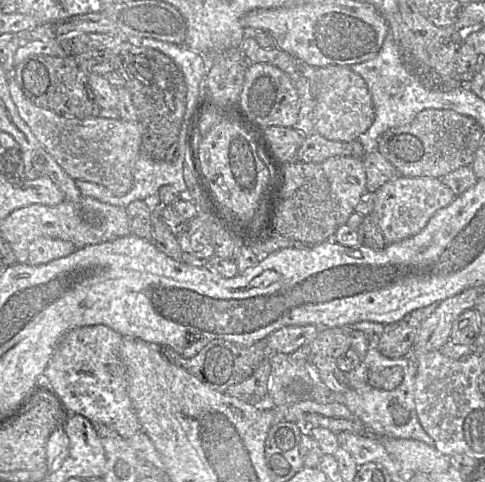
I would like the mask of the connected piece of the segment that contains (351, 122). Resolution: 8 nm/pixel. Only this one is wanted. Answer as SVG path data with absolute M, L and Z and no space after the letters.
M328 65L316 69L314 132L325 139L348 142L358 139L372 125L375 111L365 80L349 66Z

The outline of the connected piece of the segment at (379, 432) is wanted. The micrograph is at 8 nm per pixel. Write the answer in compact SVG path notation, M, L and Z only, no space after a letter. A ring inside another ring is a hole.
M363 321L351 324L342 328L350 333L352 330L360 330L370 340L370 348L364 357L361 358L359 365L352 371L346 373L346 378L349 383L349 388L344 392L332 392L330 390L331 401L345 405L354 415L356 415L374 436L385 436L397 439L412 439L434 446L433 439L425 432L421 426L415 406L415 379L417 374L417 364L414 358L410 355L398 359L388 358L377 349L377 343L384 326L382 323ZM388 367L398 367L402 370L402 381L393 390L384 390L373 387L369 384L370 375L380 373ZM399 403L406 409L410 410L411 416L408 423L398 425L395 423L391 412L391 404Z

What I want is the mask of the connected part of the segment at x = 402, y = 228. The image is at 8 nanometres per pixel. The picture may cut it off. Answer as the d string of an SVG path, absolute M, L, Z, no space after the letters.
M399 175L383 184L374 192L373 216L382 232L386 243L396 243L418 234L431 217L441 208L451 204L455 199L452 190L438 178L413 178Z

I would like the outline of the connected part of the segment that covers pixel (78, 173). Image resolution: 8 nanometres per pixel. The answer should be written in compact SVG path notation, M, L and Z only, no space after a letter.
M11 75L8 87L19 116L44 149L72 179L102 185L116 196L123 196L131 189L133 168L142 144L141 126L138 122L99 116L86 119L60 116L33 104Z

